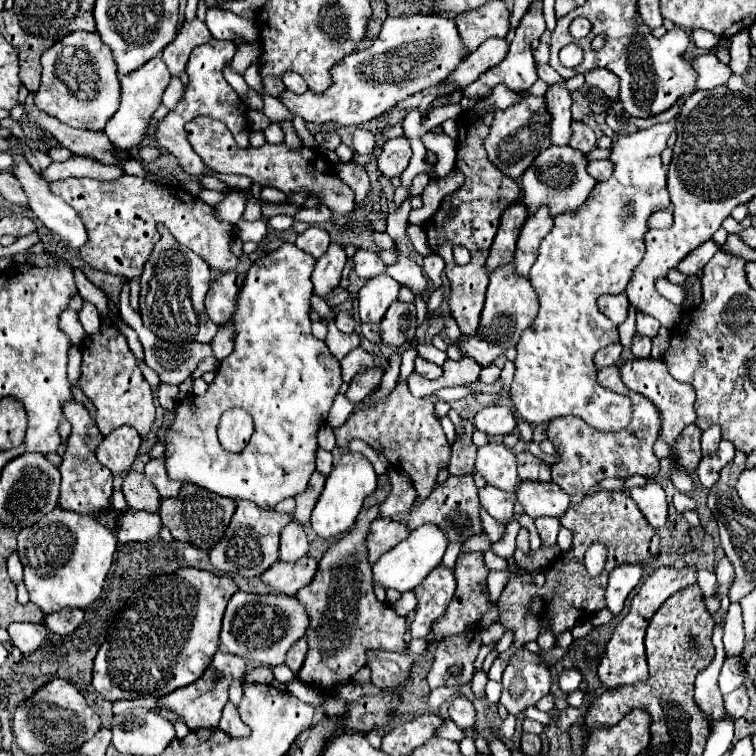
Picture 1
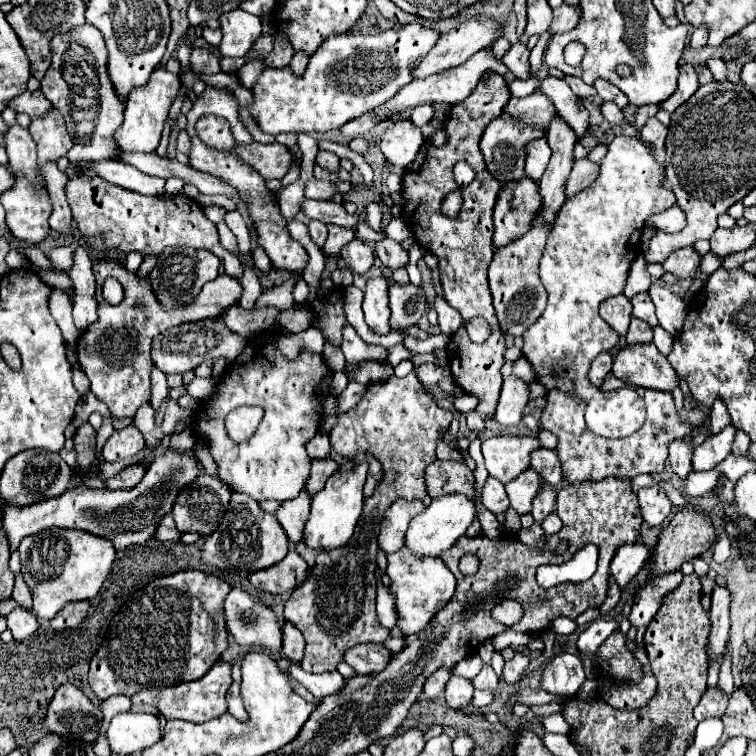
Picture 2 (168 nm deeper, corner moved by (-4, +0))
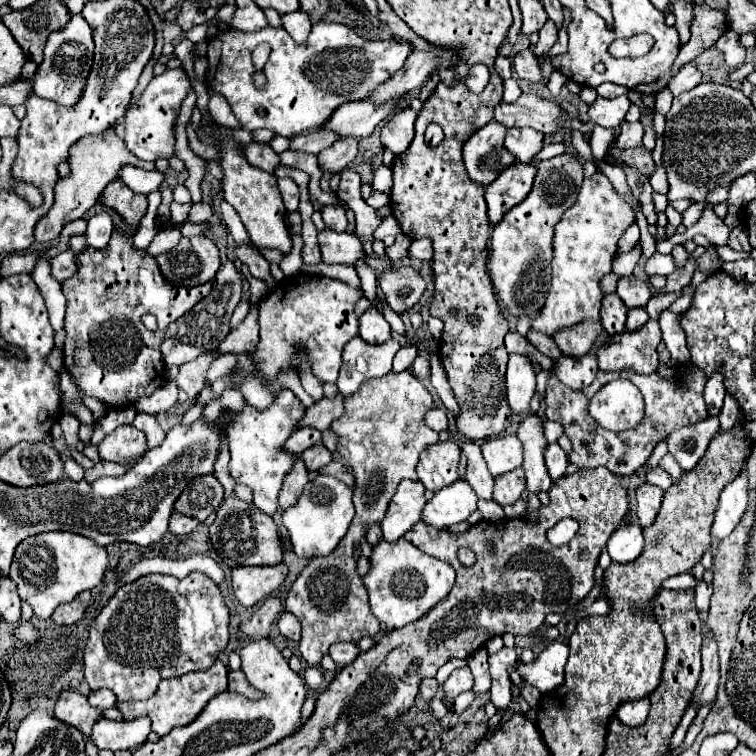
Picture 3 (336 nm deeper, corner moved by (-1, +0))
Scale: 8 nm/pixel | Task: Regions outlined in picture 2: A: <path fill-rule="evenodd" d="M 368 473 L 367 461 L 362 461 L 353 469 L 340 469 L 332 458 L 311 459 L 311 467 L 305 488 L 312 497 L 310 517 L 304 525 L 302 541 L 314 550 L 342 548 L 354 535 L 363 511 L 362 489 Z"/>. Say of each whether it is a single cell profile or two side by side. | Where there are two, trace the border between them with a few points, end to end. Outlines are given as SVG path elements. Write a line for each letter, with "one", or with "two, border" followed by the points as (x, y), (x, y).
A: two, border (339, 469), (325, 483), (311, 496)

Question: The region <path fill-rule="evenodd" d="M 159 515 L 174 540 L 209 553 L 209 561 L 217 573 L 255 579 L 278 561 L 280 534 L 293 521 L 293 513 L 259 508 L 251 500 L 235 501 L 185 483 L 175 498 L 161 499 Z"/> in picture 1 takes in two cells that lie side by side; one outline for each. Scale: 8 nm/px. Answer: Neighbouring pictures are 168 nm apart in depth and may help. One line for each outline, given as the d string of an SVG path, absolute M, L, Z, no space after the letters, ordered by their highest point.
M183 483L175 498L161 499L159 515L163 526L168 528L174 540L191 544L209 553L224 536L236 507L237 501L232 498L218 496L195 484Z
M238 500L234 516L227 524L226 532L218 544L209 550L209 561L216 572L244 578L258 579L272 564L278 561L279 540L284 526L293 521L293 513L280 513L275 509L259 508L251 500Z

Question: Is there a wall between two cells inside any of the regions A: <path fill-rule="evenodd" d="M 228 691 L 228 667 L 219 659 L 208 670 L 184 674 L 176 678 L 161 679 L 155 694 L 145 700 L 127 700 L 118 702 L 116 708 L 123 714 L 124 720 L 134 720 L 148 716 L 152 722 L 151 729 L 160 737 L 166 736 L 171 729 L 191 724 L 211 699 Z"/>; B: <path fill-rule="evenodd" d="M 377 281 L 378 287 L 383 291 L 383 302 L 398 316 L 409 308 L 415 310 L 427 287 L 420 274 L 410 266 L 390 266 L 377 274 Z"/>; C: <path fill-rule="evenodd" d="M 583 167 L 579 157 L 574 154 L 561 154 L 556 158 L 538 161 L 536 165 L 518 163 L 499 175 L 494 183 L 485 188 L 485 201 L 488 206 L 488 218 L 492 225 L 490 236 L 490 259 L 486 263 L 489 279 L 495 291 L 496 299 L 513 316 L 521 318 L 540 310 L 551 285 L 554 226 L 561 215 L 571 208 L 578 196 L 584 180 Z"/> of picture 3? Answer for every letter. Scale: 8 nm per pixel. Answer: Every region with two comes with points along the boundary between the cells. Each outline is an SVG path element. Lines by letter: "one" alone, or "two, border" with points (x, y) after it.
A: one
B: one
C: two, border (536, 165), (536, 172), (530, 191), (497, 223), (492, 225)

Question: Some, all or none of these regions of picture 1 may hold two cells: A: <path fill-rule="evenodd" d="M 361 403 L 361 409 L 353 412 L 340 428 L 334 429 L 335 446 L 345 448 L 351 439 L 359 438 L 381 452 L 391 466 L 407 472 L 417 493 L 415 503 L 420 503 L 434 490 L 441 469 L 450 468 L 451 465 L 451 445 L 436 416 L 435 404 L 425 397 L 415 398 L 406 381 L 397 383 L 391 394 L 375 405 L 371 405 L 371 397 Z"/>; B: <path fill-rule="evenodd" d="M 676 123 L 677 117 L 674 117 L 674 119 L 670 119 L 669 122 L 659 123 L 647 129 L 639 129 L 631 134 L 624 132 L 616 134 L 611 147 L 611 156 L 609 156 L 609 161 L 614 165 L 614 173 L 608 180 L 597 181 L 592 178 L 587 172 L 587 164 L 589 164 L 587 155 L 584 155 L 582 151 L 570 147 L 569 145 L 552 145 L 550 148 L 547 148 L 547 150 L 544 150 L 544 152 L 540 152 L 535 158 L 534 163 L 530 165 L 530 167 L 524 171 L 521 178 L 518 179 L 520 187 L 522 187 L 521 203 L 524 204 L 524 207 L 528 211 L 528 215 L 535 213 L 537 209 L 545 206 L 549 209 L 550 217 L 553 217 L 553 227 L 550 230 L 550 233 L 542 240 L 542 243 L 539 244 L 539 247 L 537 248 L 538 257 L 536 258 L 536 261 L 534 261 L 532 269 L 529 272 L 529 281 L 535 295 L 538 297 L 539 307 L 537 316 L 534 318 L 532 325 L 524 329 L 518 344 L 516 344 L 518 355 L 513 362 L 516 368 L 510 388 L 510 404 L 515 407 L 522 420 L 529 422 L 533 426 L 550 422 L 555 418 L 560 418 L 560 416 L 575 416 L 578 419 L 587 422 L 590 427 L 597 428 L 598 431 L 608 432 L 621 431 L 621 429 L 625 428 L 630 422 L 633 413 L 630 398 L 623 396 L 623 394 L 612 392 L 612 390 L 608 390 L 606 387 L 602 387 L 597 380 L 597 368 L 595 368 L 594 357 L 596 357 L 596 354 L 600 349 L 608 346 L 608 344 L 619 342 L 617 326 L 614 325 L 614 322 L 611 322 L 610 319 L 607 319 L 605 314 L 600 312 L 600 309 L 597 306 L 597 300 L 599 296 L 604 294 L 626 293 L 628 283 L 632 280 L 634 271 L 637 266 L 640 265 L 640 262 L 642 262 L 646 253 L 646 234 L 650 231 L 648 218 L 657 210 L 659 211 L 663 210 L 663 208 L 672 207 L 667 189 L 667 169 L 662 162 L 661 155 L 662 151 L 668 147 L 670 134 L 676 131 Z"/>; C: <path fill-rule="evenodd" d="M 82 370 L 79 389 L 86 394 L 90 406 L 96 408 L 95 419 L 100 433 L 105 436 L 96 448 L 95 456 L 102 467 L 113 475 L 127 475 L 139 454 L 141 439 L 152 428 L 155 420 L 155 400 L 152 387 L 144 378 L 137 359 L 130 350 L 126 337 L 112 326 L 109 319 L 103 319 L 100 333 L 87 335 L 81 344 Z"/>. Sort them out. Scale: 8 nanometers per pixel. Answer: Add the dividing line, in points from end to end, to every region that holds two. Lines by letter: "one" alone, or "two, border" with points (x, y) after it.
A: one
B: two, border (597, 181), (586, 196), (586, 199), (578, 207), (573, 211), (563, 211), (553, 218)
C: two, border (105, 437), (120, 425), (125, 424), (132, 427), (141, 438)

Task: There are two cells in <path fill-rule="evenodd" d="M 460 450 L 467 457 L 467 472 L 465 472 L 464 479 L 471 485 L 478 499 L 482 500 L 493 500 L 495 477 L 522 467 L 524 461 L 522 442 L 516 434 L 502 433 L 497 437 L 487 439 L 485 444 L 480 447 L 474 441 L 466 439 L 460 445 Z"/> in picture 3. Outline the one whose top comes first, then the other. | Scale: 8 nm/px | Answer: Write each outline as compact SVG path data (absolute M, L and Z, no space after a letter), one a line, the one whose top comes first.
M502 433L487 439L481 447L489 473L494 477L508 474L522 467L524 461L523 446L516 434Z
M466 439L460 445L460 450L467 457L467 472L465 472L464 479L471 485L478 499L493 500L495 477L487 469L481 447L474 441Z

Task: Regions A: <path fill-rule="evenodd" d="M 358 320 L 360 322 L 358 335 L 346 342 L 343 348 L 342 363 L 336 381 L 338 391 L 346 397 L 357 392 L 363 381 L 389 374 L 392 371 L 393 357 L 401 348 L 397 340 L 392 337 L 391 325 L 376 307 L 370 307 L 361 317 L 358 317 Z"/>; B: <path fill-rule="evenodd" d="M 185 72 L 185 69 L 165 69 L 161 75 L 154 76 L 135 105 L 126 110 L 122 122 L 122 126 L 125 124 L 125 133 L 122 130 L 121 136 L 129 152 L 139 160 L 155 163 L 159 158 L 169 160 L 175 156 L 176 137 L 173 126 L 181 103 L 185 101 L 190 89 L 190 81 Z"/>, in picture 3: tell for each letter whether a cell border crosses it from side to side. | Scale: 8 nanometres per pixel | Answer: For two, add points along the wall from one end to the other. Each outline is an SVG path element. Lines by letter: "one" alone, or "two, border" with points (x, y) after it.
A: two, border (358, 335), (371, 343), (380, 343), (392, 337)
B: one

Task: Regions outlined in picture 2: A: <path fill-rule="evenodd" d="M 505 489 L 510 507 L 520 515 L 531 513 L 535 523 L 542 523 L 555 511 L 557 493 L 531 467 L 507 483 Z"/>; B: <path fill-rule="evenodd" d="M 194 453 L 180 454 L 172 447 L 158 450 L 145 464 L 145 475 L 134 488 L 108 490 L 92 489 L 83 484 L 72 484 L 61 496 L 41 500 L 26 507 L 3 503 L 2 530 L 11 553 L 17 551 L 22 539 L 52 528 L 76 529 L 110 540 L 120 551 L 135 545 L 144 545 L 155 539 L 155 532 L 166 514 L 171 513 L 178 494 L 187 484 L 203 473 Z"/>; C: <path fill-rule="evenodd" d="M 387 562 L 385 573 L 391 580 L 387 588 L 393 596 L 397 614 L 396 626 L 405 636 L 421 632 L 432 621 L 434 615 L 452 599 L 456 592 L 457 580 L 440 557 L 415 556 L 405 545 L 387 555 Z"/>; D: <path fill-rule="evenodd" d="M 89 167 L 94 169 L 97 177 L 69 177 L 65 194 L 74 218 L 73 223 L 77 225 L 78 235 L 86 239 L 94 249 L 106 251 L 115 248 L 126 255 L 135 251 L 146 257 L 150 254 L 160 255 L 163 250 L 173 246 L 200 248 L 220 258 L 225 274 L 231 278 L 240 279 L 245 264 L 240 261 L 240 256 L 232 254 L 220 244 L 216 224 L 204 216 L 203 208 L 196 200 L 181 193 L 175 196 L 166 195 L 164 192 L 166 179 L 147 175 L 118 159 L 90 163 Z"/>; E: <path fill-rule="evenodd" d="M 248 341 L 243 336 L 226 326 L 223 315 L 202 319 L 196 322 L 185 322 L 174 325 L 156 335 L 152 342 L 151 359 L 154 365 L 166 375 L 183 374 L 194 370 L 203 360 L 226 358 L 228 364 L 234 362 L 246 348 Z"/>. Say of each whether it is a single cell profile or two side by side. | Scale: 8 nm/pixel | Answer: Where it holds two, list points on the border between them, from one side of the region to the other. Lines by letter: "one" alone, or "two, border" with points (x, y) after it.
A: two, border (543, 481), (540, 484), (540, 489), (532, 499), (531, 512)
B: one
C: one
D: two, border (97, 177), (102, 177), (116, 185), (142, 194), (165, 194)
E: one

